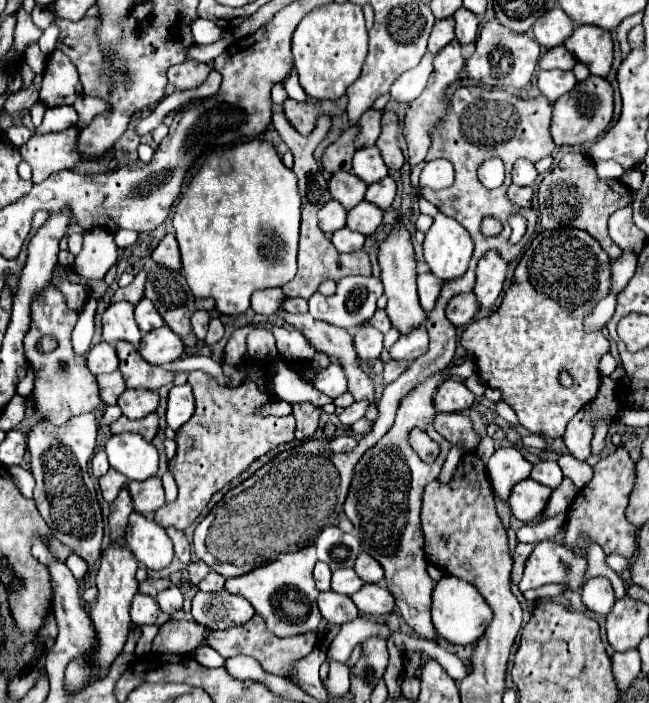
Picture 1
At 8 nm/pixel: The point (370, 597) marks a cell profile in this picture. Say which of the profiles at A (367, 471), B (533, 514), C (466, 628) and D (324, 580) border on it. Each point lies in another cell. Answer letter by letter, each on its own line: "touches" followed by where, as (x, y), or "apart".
A: touches (391, 593)
B: apart
C: apart
D: apart

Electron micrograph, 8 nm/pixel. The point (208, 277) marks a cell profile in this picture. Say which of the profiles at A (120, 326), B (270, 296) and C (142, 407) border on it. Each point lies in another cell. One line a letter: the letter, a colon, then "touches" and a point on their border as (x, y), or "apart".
A: apart
B: touches (262, 288)
C: apart

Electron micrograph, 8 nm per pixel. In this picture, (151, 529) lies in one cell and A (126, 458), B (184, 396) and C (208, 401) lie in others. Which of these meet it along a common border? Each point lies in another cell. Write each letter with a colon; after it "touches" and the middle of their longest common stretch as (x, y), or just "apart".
A: apart
B: apart
C: touches (158, 523)

